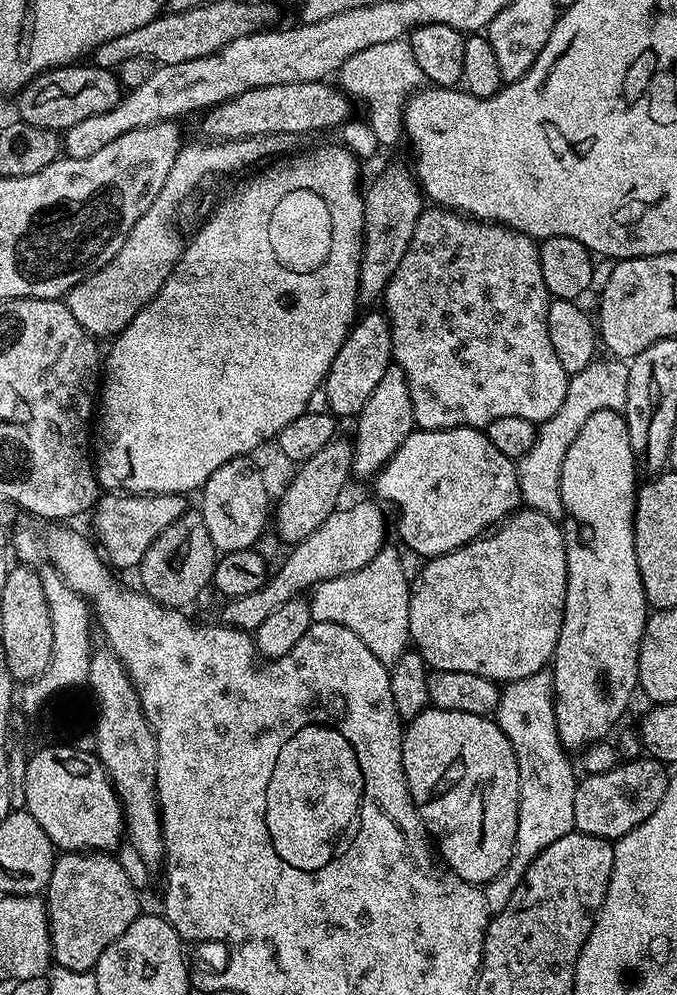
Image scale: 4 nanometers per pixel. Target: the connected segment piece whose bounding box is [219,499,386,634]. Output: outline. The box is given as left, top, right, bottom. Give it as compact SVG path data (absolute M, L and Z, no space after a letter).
M360 500L357 504L350 505L349 508L337 507L305 540L298 541L287 549L288 557L281 562L280 569L277 572L275 569L264 581L262 587L254 590L254 594L242 594L225 599L224 605L220 608L219 623L230 628L238 628L241 632L255 633L256 628L262 626L262 622L266 622L266 618L270 618L270 614L274 614L274 610L278 610L278 606L286 606L286 602L297 599L304 594L304 591L307 593L328 579L350 574L352 571L361 570L362 566L366 566L378 554L378 550L382 550L386 546L383 512L385 509L379 503L369 500Z

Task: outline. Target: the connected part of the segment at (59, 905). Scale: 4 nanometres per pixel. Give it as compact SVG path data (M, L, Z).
M64 852L57 855L54 870L46 889L49 938L52 940L52 957L57 965L75 972L92 972L102 950L122 934L126 926L142 915L140 892L132 876L108 852Z

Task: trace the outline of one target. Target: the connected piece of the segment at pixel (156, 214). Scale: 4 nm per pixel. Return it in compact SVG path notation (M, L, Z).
M266 133L262 136L240 137L237 140L203 142L204 144L189 143L181 148L178 158L174 158L174 166L170 166L166 186L162 186L162 190L150 206L150 210L146 214L142 214L142 218L138 218L138 222L134 222L134 230L130 230L122 250L118 250L118 254L109 264L102 266L94 274L90 274L85 280L78 282L68 291L66 303L70 314L74 314L74 318L78 318L78 322L92 337L115 337L117 332L123 330L132 321L134 314L138 314L138 310L142 310L142 306L146 306L156 297L158 290L162 290L166 278L170 278L174 266L180 260L180 253L183 252L185 246L185 241L180 240L180 232L176 229L176 211L179 210L180 203L203 180L208 180L211 176L220 176L228 170L246 168L268 154L276 154L280 150L288 150L294 147L296 142L298 142L298 136L294 133Z

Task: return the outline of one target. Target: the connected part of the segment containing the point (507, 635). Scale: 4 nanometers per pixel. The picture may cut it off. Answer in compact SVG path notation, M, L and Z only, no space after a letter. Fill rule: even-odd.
M521 507L512 513L495 530L472 540L466 546L455 548L441 556L431 557L428 564L416 578L411 581L411 596L409 598L409 634L415 651L424 655L429 669L441 672L442 670L466 670L466 674L482 674L482 678L497 682L521 680L530 678L530 674L545 671L556 655L558 638L562 630L562 618L566 606L566 582L568 581L568 563L566 562L566 546L564 545L564 530L557 521L546 518L546 514L538 514L538 510Z

